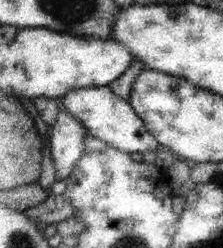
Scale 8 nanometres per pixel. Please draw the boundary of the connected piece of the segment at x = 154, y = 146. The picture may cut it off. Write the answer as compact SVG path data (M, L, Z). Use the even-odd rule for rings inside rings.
M108 86L80 88L74 92L68 92L64 98L59 99L59 102L61 108L82 126L85 126L88 134L117 148L120 152L144 154L147 151L157 152L161 146L146 130L144 122L134 112L129 100L116 96Z

